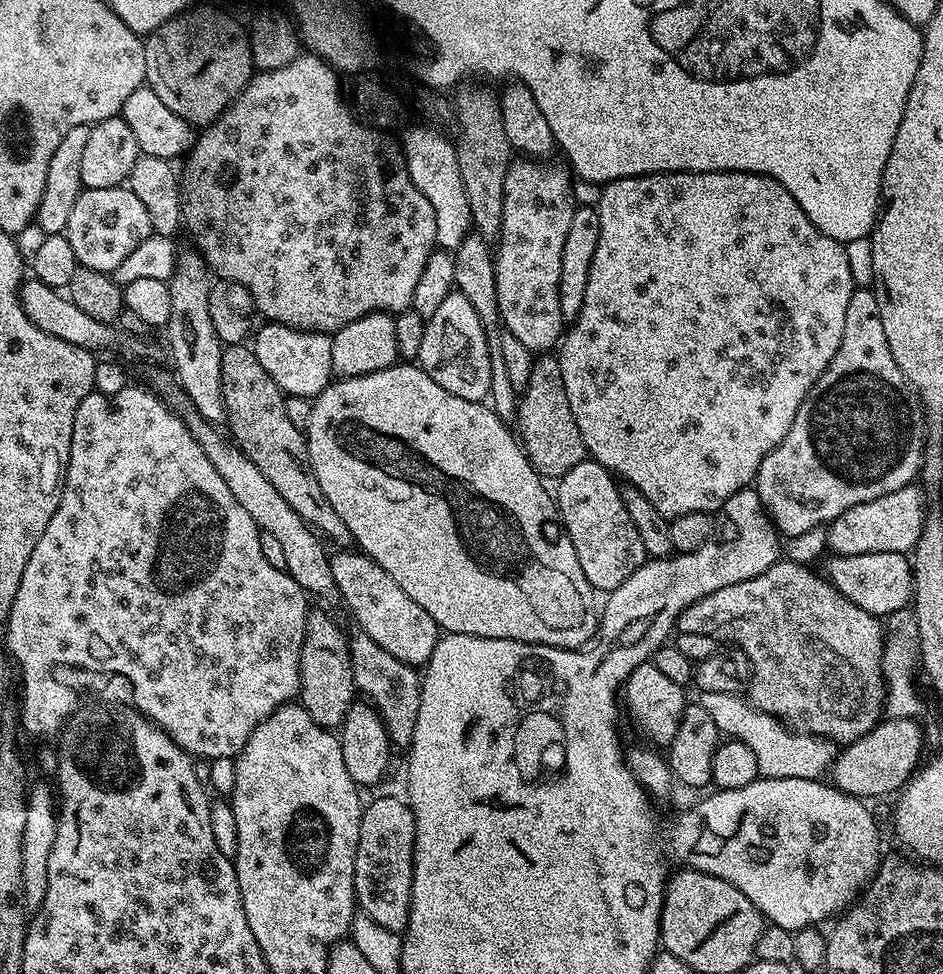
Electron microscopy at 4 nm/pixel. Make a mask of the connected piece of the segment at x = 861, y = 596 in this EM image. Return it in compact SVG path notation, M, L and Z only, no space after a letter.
M879 552L878 554L854 554L853 556L827 557L822 567L823 575L854 606L860 606L872 616L886 618L892 612L908 608L912 598L912 569L903 552Z

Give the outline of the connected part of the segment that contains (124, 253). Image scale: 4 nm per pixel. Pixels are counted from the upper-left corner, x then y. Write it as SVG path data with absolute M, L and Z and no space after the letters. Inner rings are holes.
M127 186L84 188L78 202L74 202L74 210L70 210L66 235L70 246L74 246L79 267L110 274L122 266L122 261L132 253L134 246L153 235L153 230L146 206L138 202L138 197Z

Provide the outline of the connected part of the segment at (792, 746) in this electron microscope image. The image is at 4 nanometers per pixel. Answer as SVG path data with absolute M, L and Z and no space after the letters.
M700 692L698 702L711 715L714 726L725 737L746 742L754 759L758 762L758 770L763 778L806 778L821 779L831 769L834 759L834 744L823 736L812 736L809 732L794 732L777 716L758 710L743 695L735 692L718 694L717 692Z

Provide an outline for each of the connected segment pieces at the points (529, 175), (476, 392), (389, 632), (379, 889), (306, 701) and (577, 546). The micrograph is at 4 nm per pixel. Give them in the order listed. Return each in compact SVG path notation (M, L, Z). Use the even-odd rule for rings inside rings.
M516 158L508 165L502 198L502 222L494 248L498 310L503 330L514 334L533 354L561 343L566 321L558 302L562 246L578 200L572 197L574 176L563 163Z
M460 291L447 296L438 314L424 325L422 350L418 357L419 367L424 369L442 390L450 390L458 398L483 401L490 390L490 354L487 352L486 334L474 306Z
M336 550L330 556L330 574L340 591L342 604L352 611L354 619L360 623L359 631L368 636L382 650L394 654L402 662L413 666L427 665L430 654L434 654L434 646L442 632L437 628L434 618L426 614L378 562L371 560L359 550Z
M380 796L363 805L358 830L358 850L354 858L354 890L359 911L386 930L403 933L408 927L408 911L412 901L412 859L414 858L414 814L407 799Z
M309 611L306 634L302 642L300 655L299 703L318 722L318 726L329 730L339 729L344 715L352 708L357 699L356 683L352 677L349 637L324 612Z
M585 458L574 470L559 477L557 484L560 485L554 488L554 499L558 520L572 540L582 574L586 574L586 582L597 593L611 594L646 560L642 538L638 538L630 514L626 514L617 481L597 460Z

